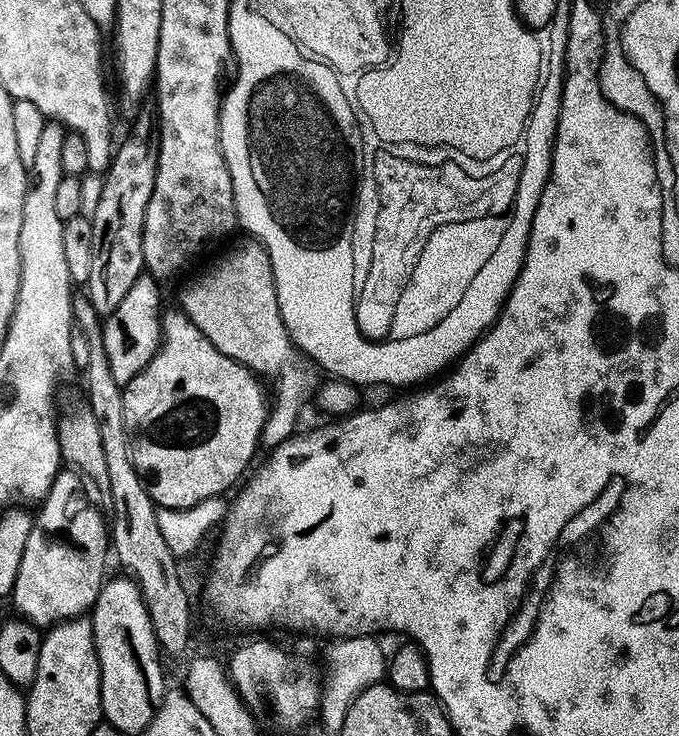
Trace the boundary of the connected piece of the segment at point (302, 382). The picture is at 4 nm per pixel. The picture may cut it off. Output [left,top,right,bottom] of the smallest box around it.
[179,238,318,450]

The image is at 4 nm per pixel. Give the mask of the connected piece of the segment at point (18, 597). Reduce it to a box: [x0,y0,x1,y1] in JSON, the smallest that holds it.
[10,471,110,630]

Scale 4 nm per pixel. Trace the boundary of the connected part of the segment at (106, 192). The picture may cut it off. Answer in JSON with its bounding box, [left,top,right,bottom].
[86,107,160,318]

